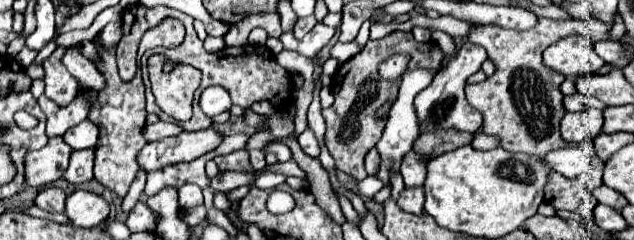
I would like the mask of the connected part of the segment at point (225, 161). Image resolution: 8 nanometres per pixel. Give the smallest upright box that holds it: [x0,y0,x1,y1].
[213,149,255,173]

